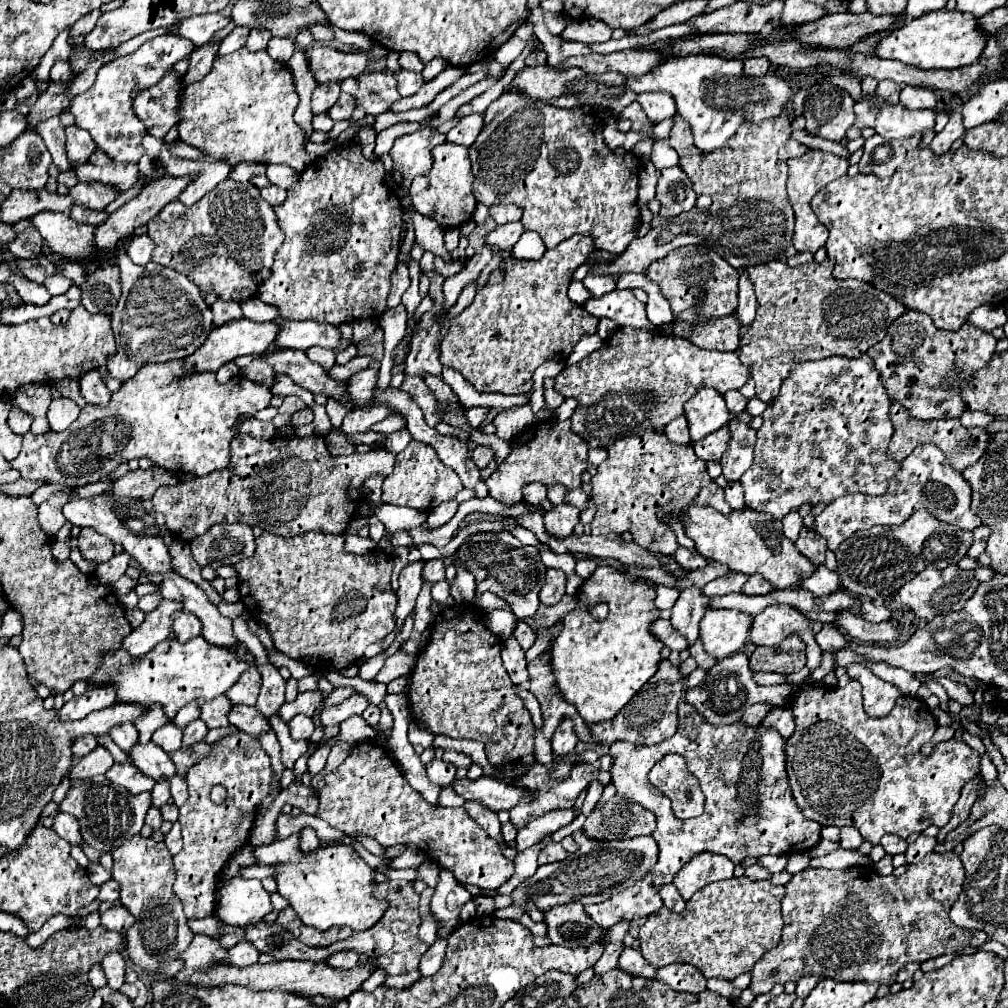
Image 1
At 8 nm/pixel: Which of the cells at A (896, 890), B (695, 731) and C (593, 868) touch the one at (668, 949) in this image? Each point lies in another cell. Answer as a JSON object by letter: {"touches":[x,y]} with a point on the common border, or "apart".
{"A":{"touches":[781,930]},"B":{"touches":[656,910]},"C":"apart"}

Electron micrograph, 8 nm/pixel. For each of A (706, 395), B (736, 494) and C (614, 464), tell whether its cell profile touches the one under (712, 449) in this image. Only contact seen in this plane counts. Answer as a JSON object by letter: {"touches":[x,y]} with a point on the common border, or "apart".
{"A":{"touches":[710,433]},"B":"apart","C":{"touches":[698,455]}}

